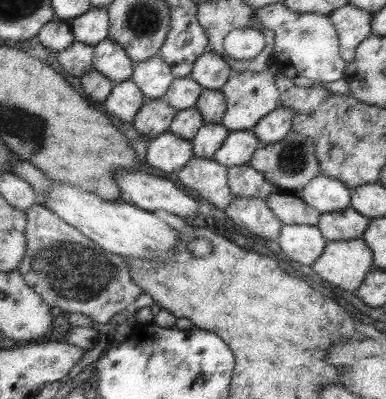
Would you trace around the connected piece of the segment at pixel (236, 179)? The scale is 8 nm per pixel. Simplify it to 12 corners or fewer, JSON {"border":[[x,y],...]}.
{"border":[[247,164],[227,167],[233,197],[280,192]]}

